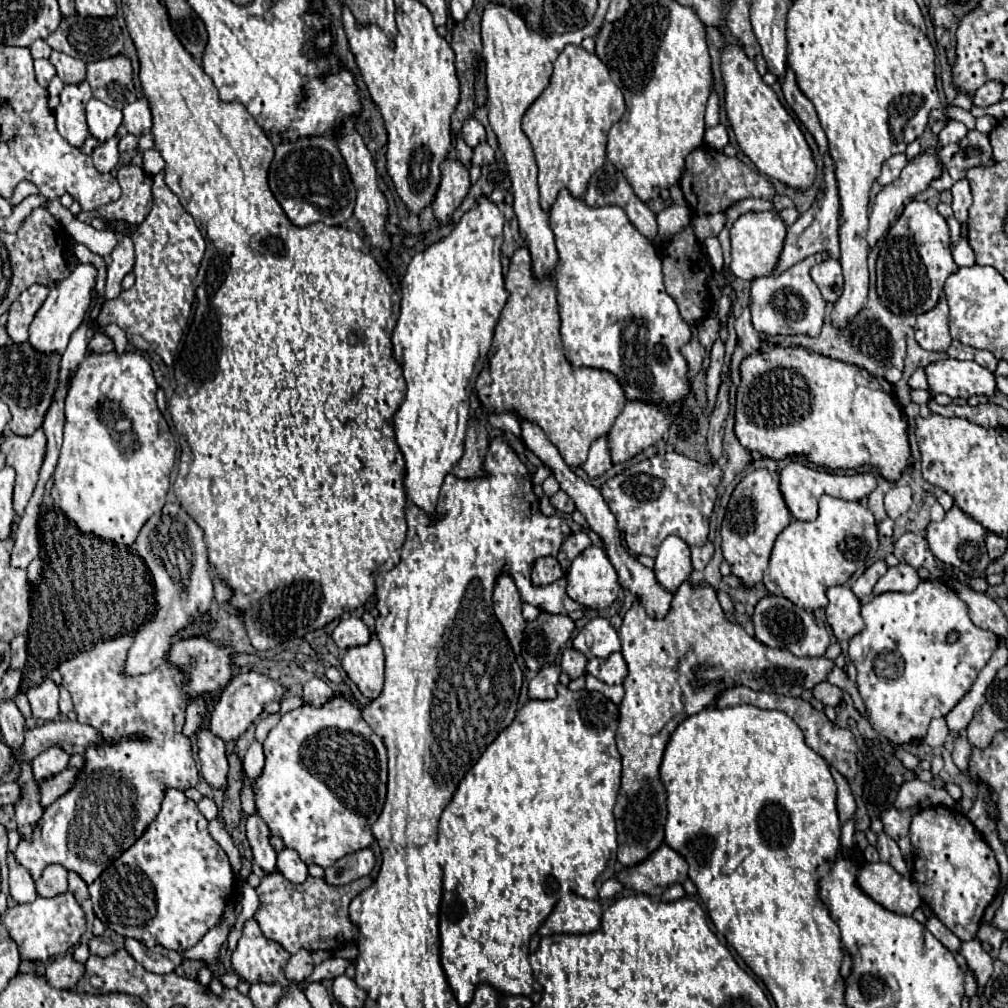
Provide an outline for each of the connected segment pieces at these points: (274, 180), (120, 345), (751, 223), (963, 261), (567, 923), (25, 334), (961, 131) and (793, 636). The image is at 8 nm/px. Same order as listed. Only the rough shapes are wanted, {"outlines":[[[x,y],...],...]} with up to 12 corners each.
{"outlines":[[[331,135],[277,145],[289,221],[345,225],[355,187]],[[107,325],[103,331],[113,339],[115,351],[127,349],[127,337],[117,325]],[[777,211],[731,227],[731,271],[753,281],[779,263],[787,225]],[[959,239],[953,259],[959,267],[975,265],[967,239]],[[565,895],[539,935],[599,929],[599,901]],[[31,285],[11,305],[7,331],[15,343],[29,339],[29,325],[47,299]],[[959,121],[939,133],[939,145],[957,143],[967,135],[967,127]],[[769,595],[753,613],[763,645],[797,657],[825,655],[827,625]]]}

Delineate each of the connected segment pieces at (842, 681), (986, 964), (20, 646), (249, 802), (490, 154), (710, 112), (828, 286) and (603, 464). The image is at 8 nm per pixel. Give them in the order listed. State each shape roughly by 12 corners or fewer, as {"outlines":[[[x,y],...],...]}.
{"outlines":[[[833,667],[827,681],[847,691],[855,709],[865,717],[857,685],[839,667]],[[965,941],[961,955],[985,987],[993,973],[993,959],[979,941]],[[27,635],[11,641],[11,669],[27,663]],[[249,785],[241,791],[241,805],[245,815],[255,809],[253,791]],[[487,141],[473,149],[473,163],[487,165],[495,159],[495,151]],[[711,91],[705,125],[719,123],[719,95]],[[837,259],[811,267],[811,279],[827,303],[843,293],[843,275]],[[607,435],[599,437],[583,463],[589,477],[611,469]]]}

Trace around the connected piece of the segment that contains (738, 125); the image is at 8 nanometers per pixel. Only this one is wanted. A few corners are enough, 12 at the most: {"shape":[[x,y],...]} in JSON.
{"shape":[[737,45],[721,55],[739,149],[769,179],[805,191],[813,153]]}

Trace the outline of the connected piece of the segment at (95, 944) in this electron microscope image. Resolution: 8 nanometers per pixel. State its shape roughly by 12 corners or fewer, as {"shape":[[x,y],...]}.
{"shape":[[93,937],[91,955],[109,957],[117,947],[107,937]]}

